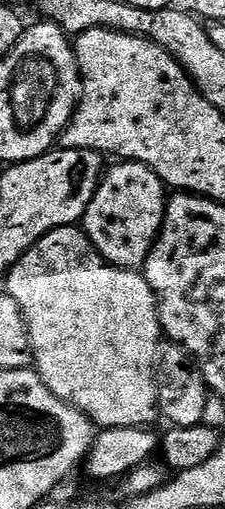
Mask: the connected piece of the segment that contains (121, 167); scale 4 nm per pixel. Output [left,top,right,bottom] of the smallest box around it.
[81,160,167,270]

